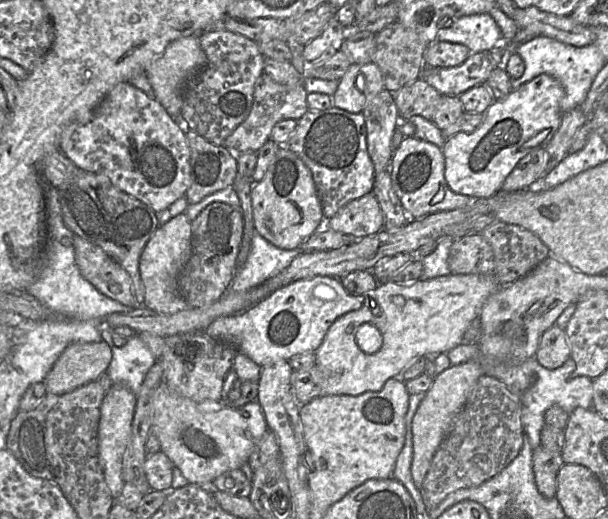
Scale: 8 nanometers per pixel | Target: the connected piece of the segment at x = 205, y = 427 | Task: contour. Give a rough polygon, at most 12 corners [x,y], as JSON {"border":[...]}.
{"border":[[166,382],[152,432],[190,484],[241,467],[268,426],[258,401],[196,402]]}

